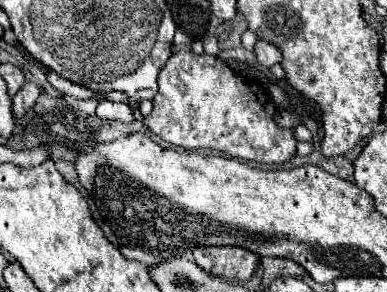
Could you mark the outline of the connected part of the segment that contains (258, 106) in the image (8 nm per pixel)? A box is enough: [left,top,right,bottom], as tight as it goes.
[143,52,295,166]

